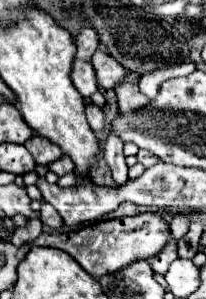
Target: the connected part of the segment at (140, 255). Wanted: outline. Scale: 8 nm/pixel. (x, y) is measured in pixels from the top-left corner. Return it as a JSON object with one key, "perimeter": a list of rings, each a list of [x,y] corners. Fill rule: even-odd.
{"perimeter":[[[143,212],[137,216],[129,216],[129,218],[101,220],[101,222],[95,222],[93,226],[85,226],[81,230],[67,230],[67,232],[45,230],[39,238],[33,240],[33,244],[37,244],[37,246],[51,246],[51,248],[59,248],[59,250],[67,252],[93,278],[101,278],[103,274],[119,272],[121,268],[125,268],[137,260],[151,260],[169,242],[171,242],[171,230],[167,228],[165,220],[155,212]]]}

